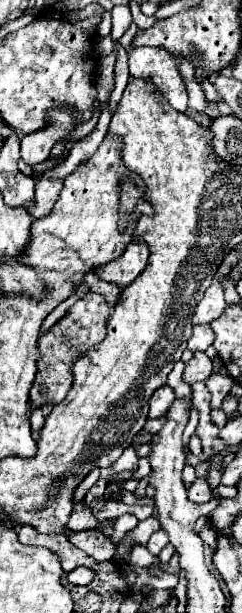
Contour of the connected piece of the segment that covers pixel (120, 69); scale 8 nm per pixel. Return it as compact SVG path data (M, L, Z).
M124 48L114 49L116 52L116 64L114 69L114 89L110 95L110 112L116 111L124 89L130 77L128 69L128 54Z

